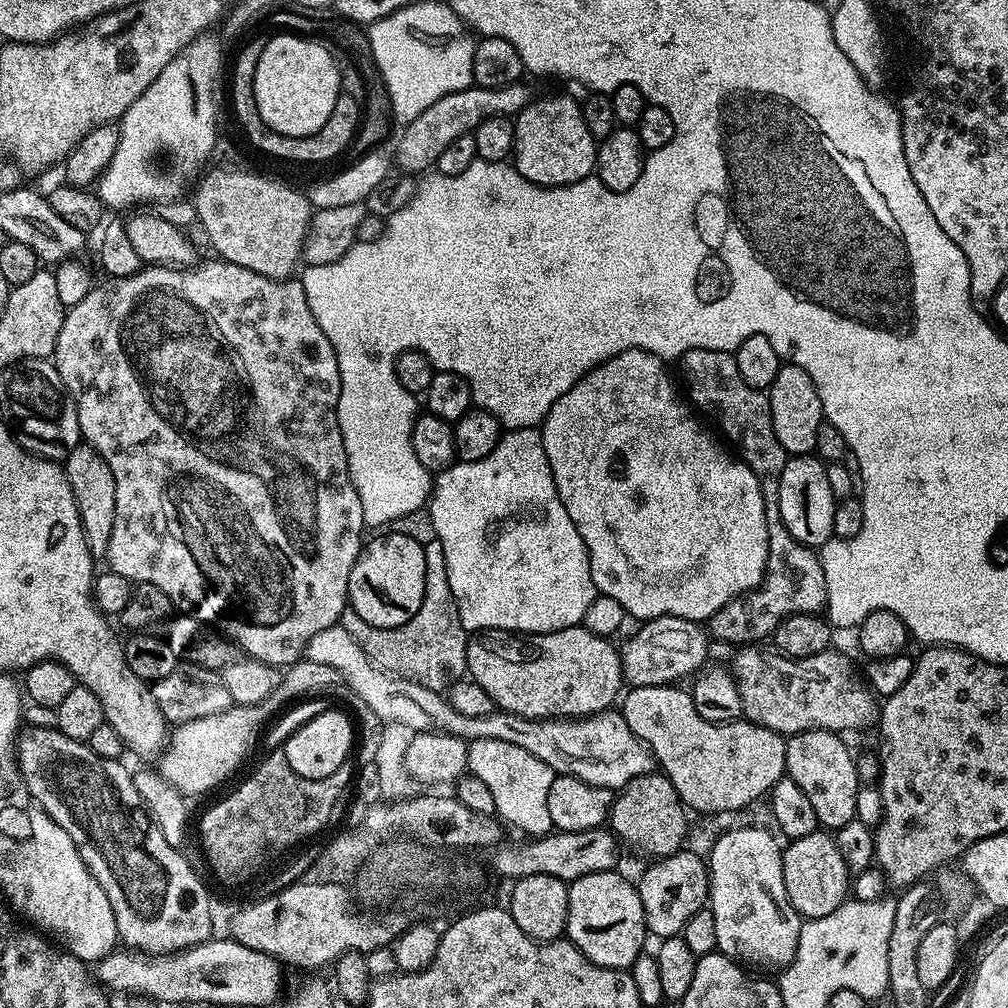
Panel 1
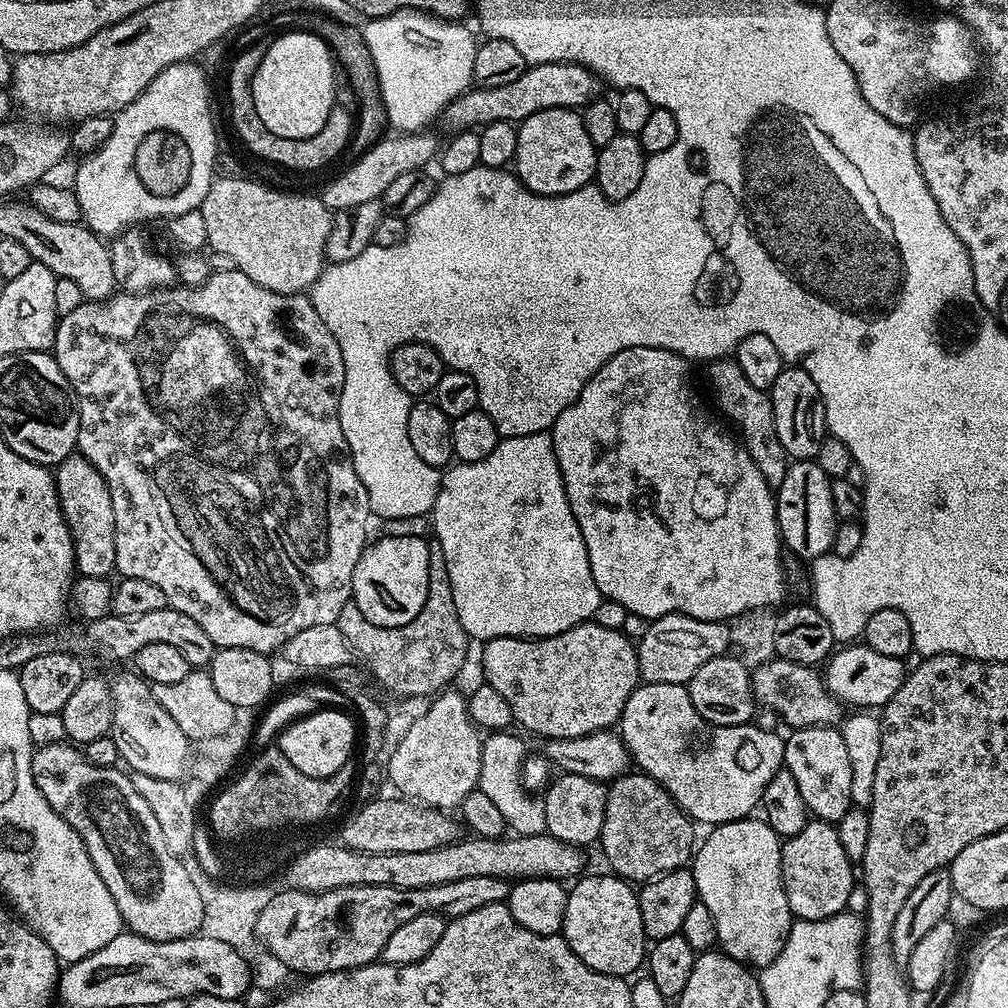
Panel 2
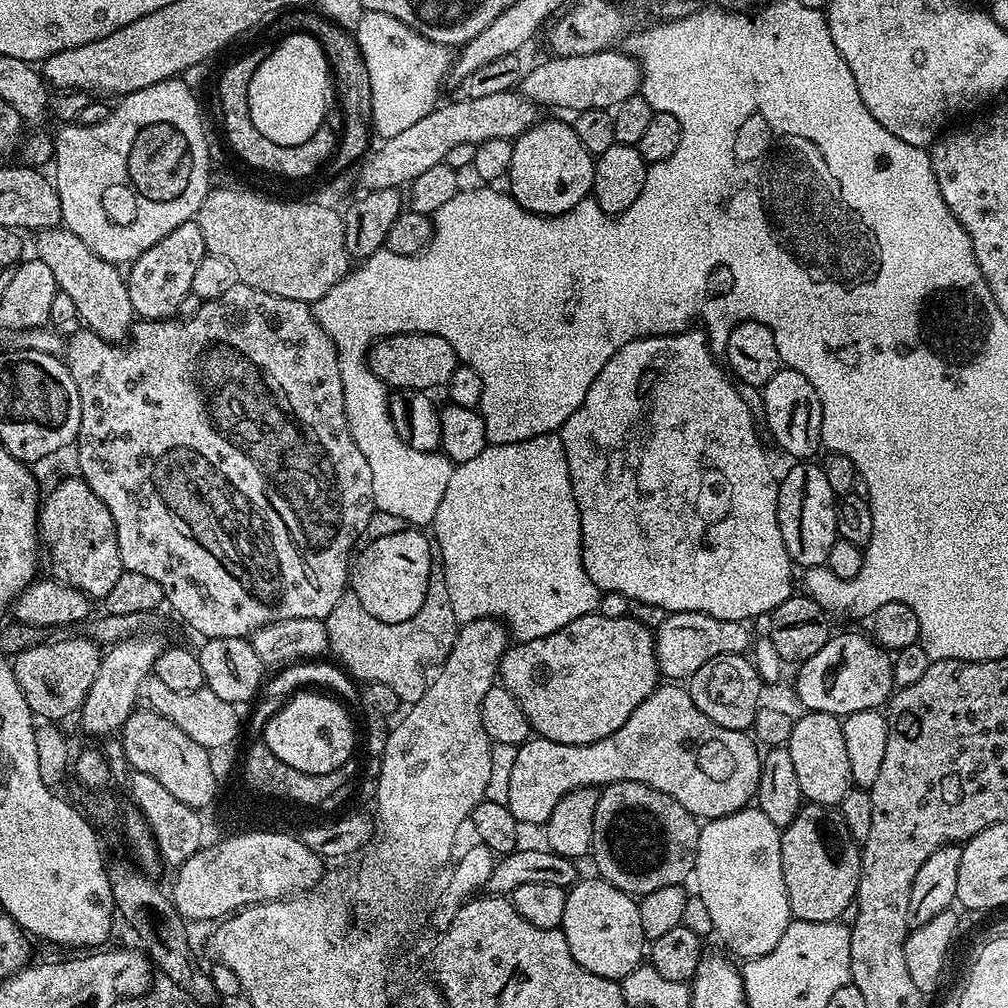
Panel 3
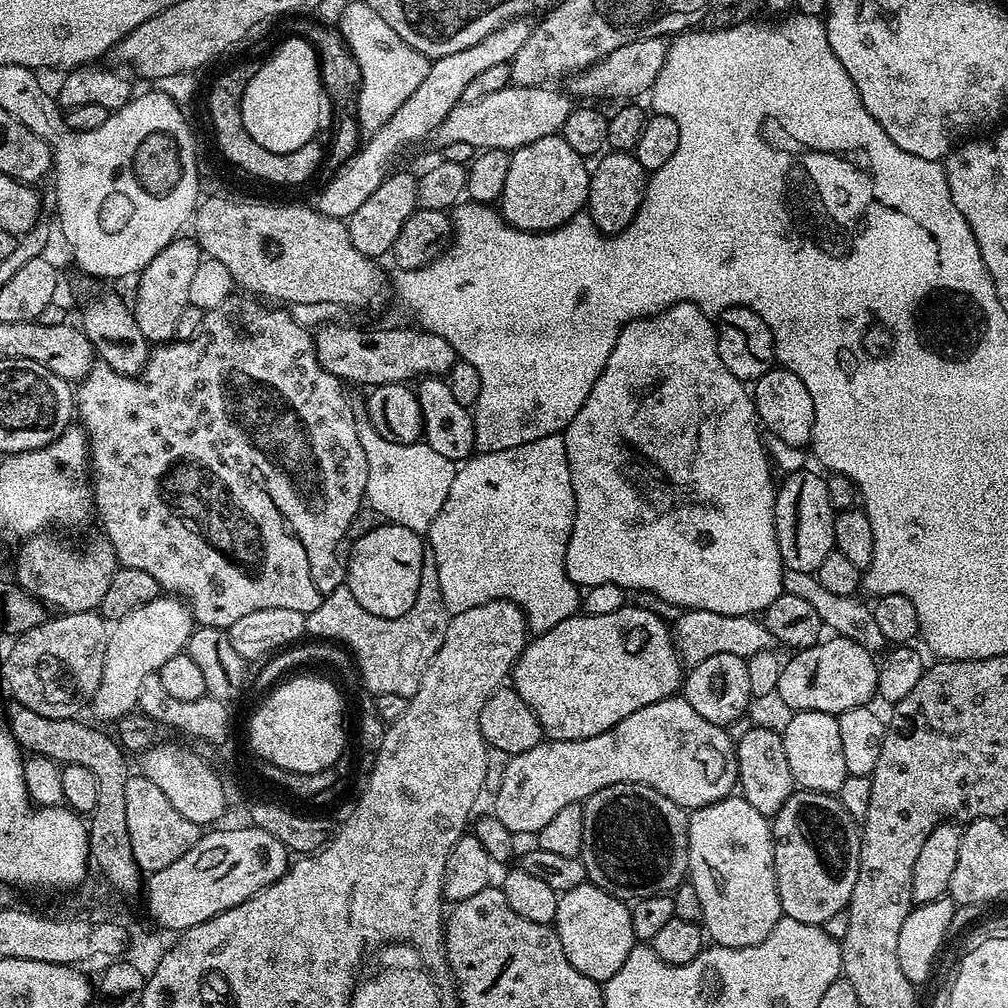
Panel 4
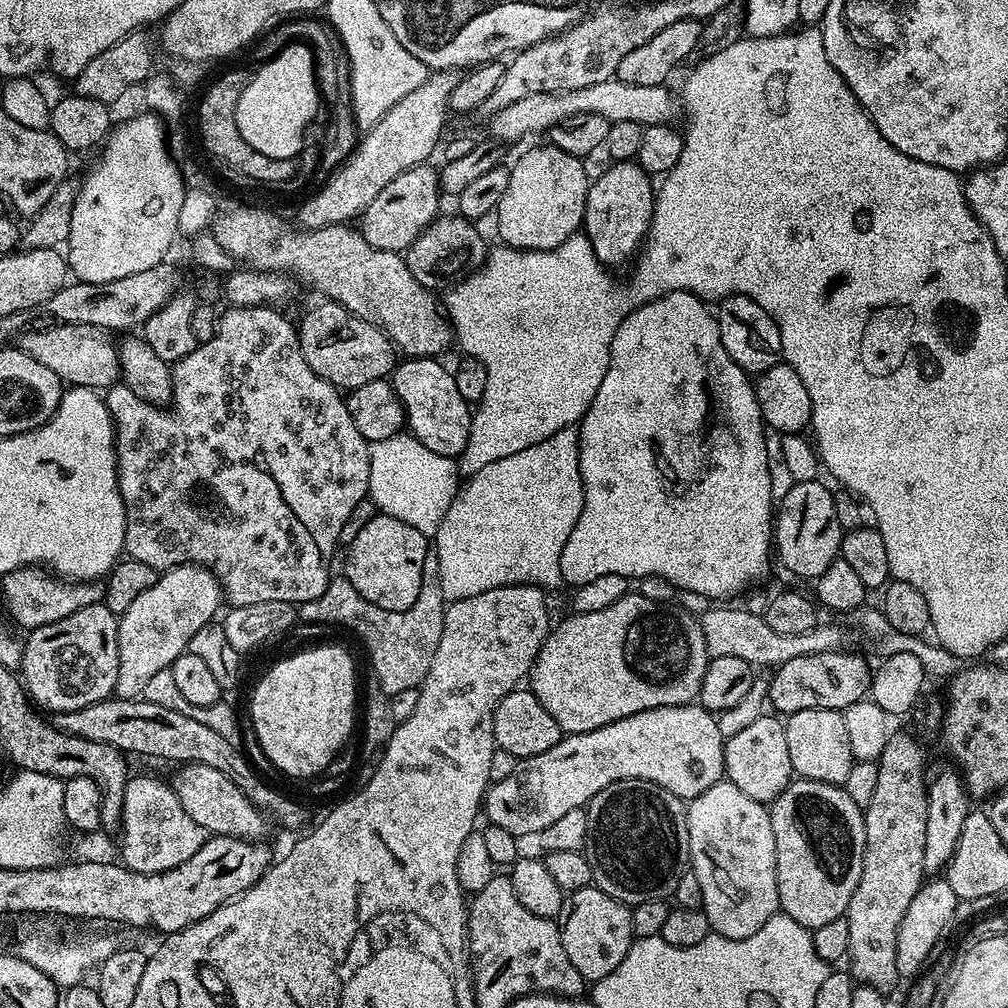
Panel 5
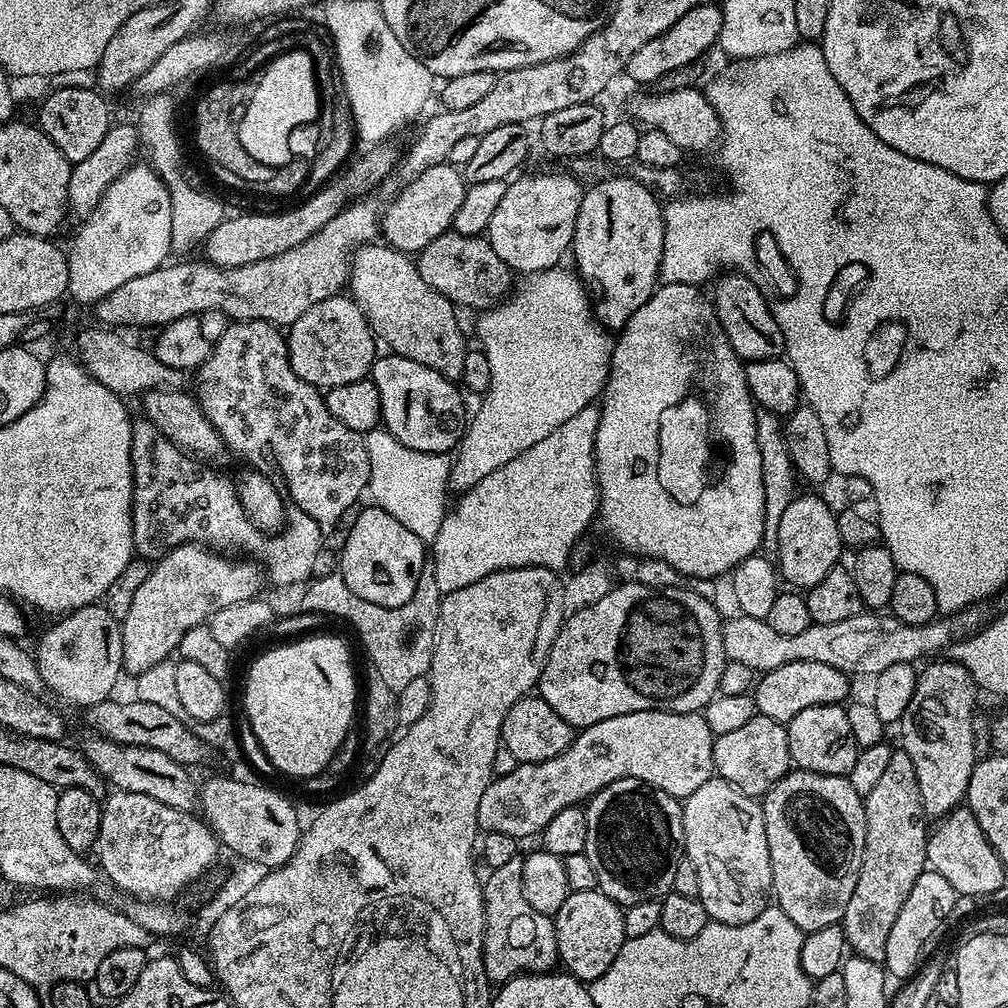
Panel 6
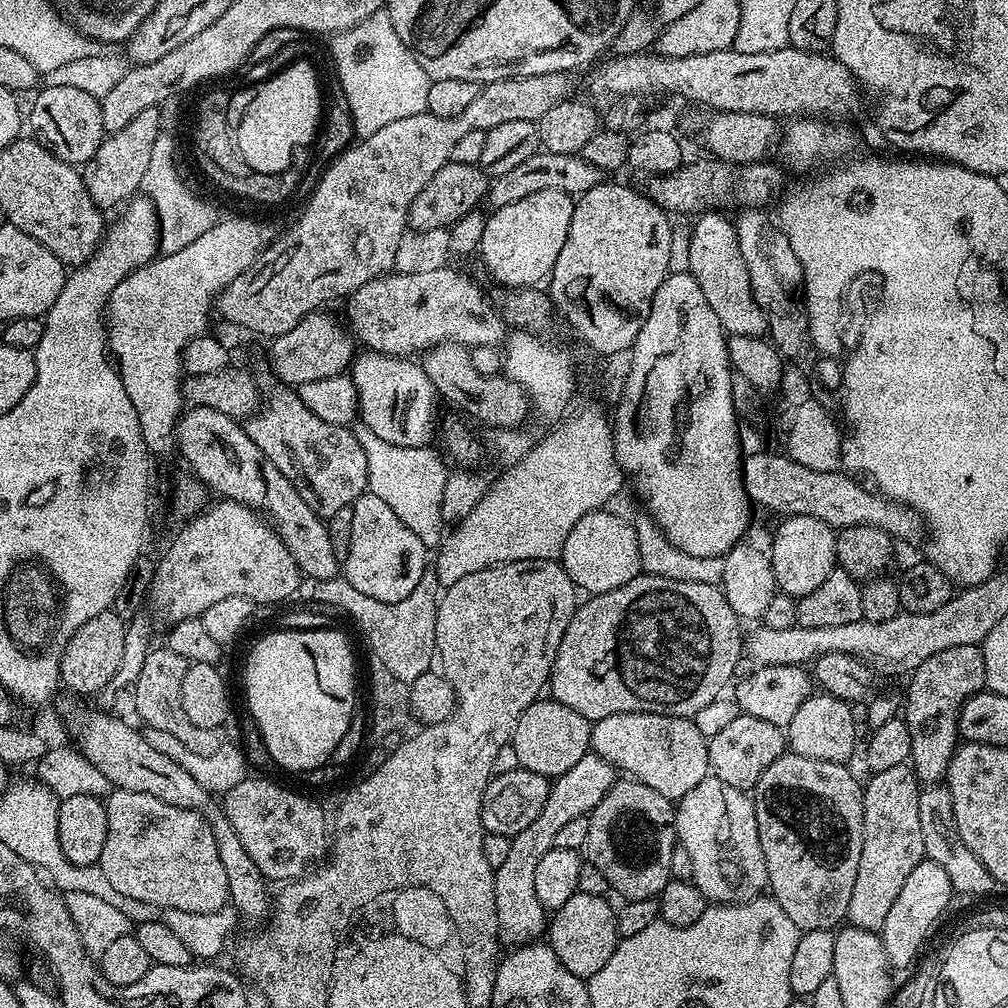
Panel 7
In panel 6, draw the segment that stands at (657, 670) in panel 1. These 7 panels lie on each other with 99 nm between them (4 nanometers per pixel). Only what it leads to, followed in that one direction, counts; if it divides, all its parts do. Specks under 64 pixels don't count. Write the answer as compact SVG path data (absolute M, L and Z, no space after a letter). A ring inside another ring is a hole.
M736 614L733 620L723 621L722 646L728 660L742 662L756 674L790 662L826 662L849 674L861 672L875 678L894 663L911 664L923 661L927 652L943 653L954 640L952 624L948 620L951 619L937 618L929 624L903 624L891 614L861 614L846 618L846 622L812 624L802 630L802 634L778 634L778 630L768 625L767 619Z

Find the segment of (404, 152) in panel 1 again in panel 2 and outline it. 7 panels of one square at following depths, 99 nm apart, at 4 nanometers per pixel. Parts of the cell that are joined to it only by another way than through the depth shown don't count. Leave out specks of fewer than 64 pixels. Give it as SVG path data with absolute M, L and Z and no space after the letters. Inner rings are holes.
M550 62L549 64L534 64L525 67L522 78L514 78L514 82L510 82L510 86L494 86L493 88L476 88L463 92L458 99L452 101L446 109L446 117L452 124L460 124L465 129L472 130L477 126L483 126L490 122L502 122L510 120L519 122L530 118L530 114L538 114L538 110L550 110L551 108L575 108L583 109L585 104L591 100L597 99L601 95L600 84L601 77L582 67L581 64L567 64L566 62Z

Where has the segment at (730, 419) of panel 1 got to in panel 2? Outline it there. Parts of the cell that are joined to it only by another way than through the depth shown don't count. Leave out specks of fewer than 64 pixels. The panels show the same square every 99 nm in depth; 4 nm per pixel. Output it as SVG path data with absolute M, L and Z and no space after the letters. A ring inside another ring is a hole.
M735 359L713 360L707 368L708 384L716 391L716 400L720 403L721 410L740 427L738 434L742 439L742 446L754 458L754 462L762 470L769 486L774 490L779 489L780 483L788 473L790 457L788 451L782 446L782 438L778 438L778 430L774 426L771 395L763 388L750 386L750 382L746 382L746 374L742 374Z

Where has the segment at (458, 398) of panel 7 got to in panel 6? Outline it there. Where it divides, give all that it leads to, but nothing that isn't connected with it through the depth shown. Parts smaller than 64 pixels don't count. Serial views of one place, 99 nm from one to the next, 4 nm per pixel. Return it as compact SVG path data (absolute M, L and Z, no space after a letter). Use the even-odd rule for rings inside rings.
M383 242L361 245L352 253L346 288L368 321L368 327L392 347L389 349L395 355L422 362L422 366L438 370L447 380L460 380L466 343L456 321L457 309L453 301L422 282L415 263L405 253Z

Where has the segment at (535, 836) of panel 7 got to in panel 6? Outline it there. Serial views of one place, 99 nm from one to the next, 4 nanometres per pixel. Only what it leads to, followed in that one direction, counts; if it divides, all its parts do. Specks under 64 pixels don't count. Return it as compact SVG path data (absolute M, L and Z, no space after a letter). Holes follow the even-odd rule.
M519 855L510 858L503 866L491 869L483 881L484 889L484 969L493 985L505 984L507 980L521 974L548 974L557 967L560 959L558 938L553 917L538 914L530 902L526 902L526 894L522 894L523 859Z

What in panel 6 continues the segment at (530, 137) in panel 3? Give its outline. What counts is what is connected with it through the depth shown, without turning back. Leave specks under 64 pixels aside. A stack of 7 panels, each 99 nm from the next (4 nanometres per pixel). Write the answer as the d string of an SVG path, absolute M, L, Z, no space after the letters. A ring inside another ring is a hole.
M564 172L517 175L509 183L506 194L502 194L502 202L498 202L494 218L490 218L486 239L494 254L498 254L513 273L527 274L557 267L561 263L560 255L571 249L586 188L575 176Z

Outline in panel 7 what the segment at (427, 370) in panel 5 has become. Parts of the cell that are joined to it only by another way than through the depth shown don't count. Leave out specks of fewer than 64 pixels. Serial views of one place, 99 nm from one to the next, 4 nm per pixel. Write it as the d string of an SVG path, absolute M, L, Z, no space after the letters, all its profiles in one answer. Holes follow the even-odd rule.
M367 350L361 353L350 365L352 382L358 390L358 420L394 446L422 448L431 445L432 435L438 432L438 397L424 369L412 358Z

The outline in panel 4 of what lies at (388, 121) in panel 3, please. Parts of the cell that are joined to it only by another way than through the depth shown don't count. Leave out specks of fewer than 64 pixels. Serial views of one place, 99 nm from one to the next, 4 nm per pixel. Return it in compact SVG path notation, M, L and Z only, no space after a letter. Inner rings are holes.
M352 2L338 25L344 40L352 48L354 58L358 58L358 66L362 70L362 86L360 87L360 126L365 133L377 132L396 113L398 106L406 102L414 90L418 90L422 80L426 78L429 57L423 56L414 46L402 42L382 18L370 6L362 2Z

